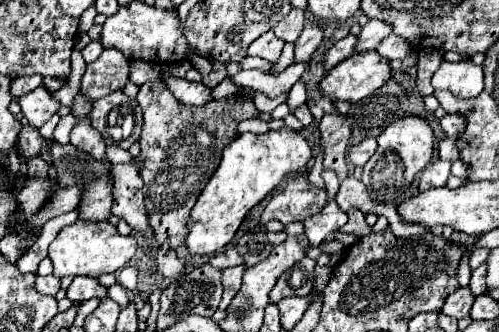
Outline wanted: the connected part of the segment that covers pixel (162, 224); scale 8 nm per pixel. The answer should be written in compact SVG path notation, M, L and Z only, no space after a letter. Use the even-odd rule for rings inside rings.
M153 81L139 87L137 101L143 107L143 131L139 137L143 167L139 173L143 179L145 209L155 239L151 247L159 249L163 243L169 243L171 249L177 249L187 237L187 213L191 213L191 205L195 205L205 183L215 173L221 161L221 151L235 139L237 125L243 119L257 117L259 109L245 93L211 101L195 109L181 105L163 83L155 83L153 87Z

